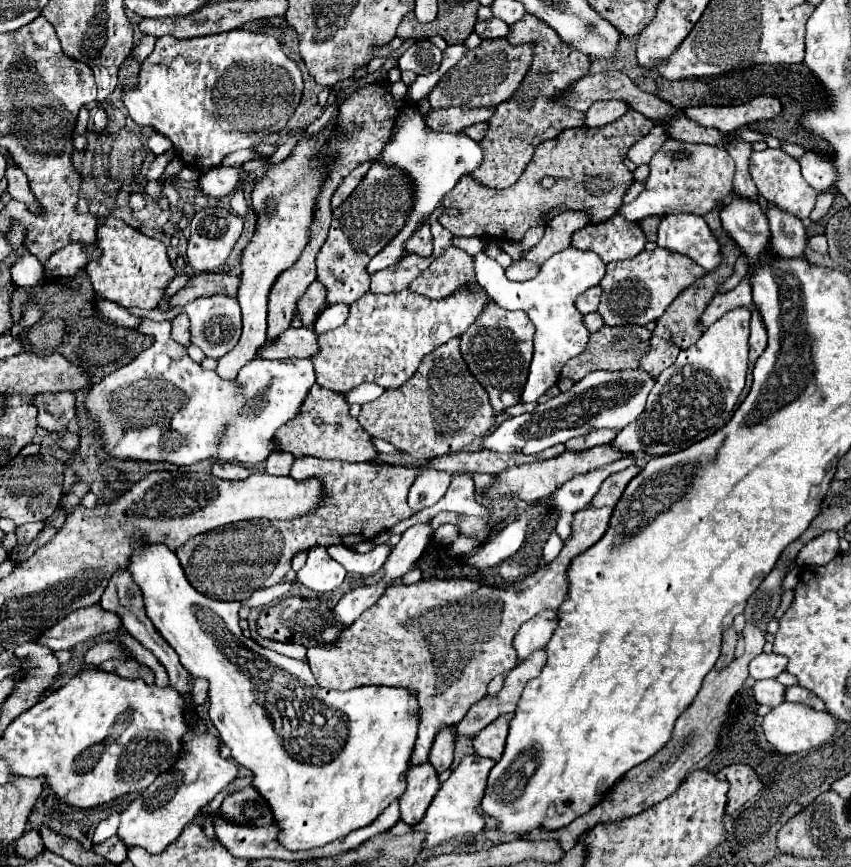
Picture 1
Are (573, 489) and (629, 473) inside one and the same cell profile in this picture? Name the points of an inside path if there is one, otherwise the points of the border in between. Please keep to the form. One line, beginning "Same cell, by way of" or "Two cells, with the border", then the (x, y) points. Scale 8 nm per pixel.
Two cells, with the border (591, 505), (590, 502), (594, 499), (602, 482), (608, 476), (635, 465)

